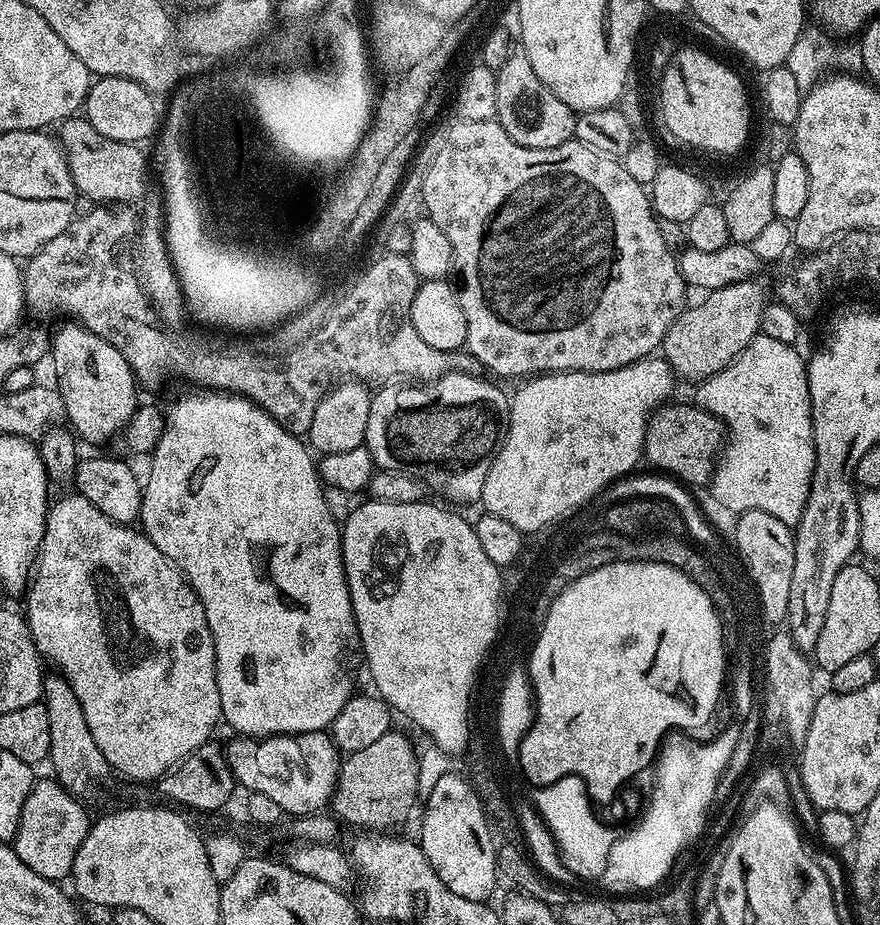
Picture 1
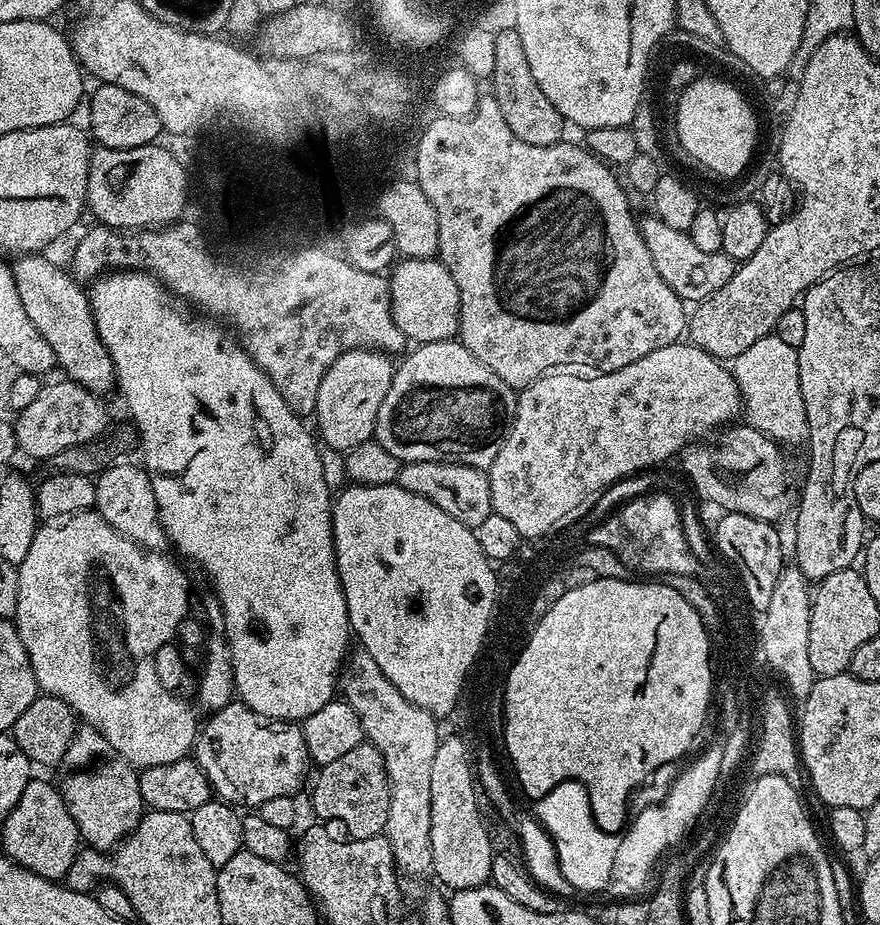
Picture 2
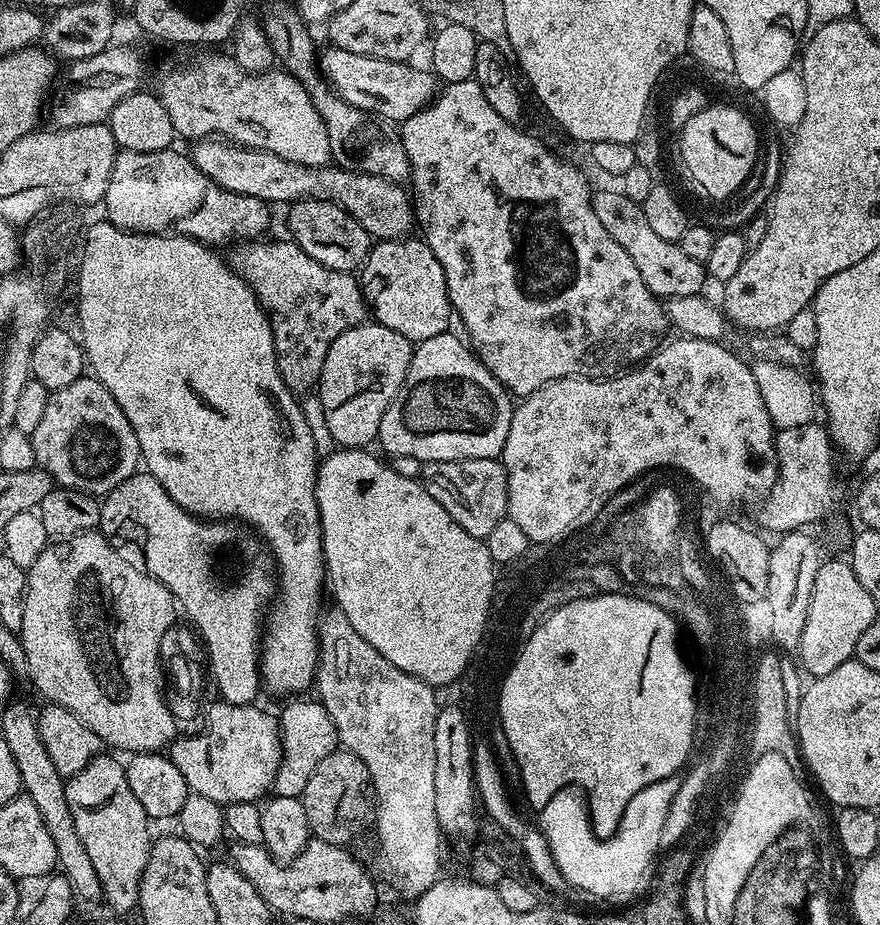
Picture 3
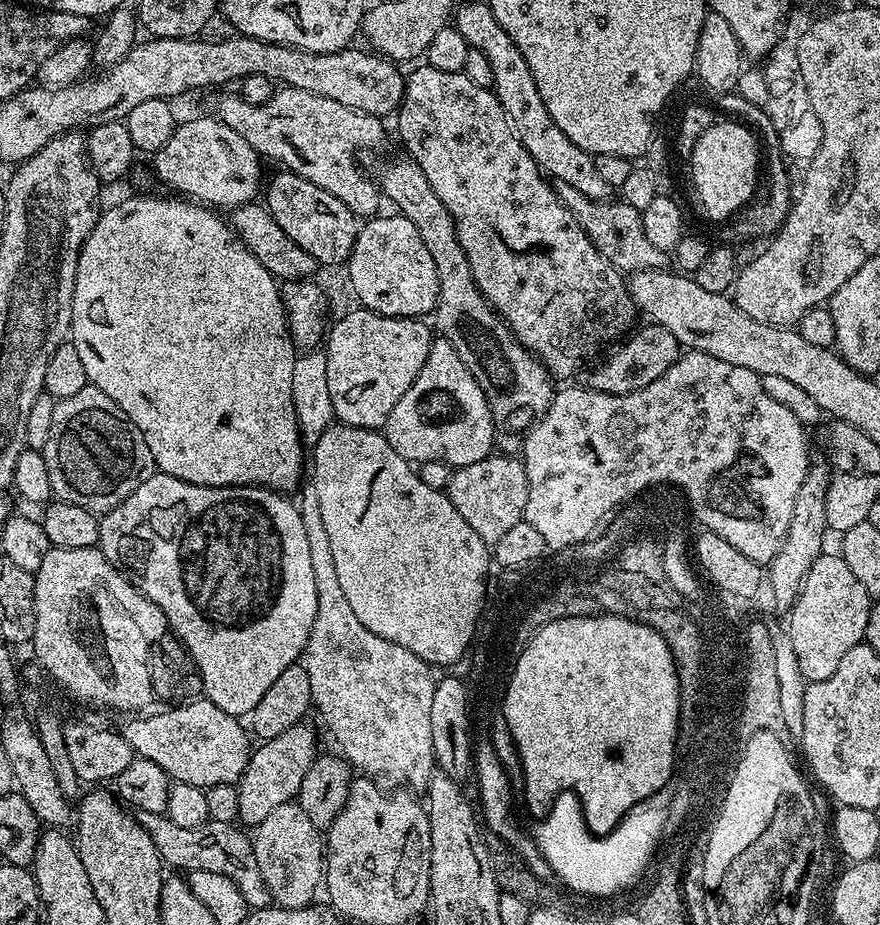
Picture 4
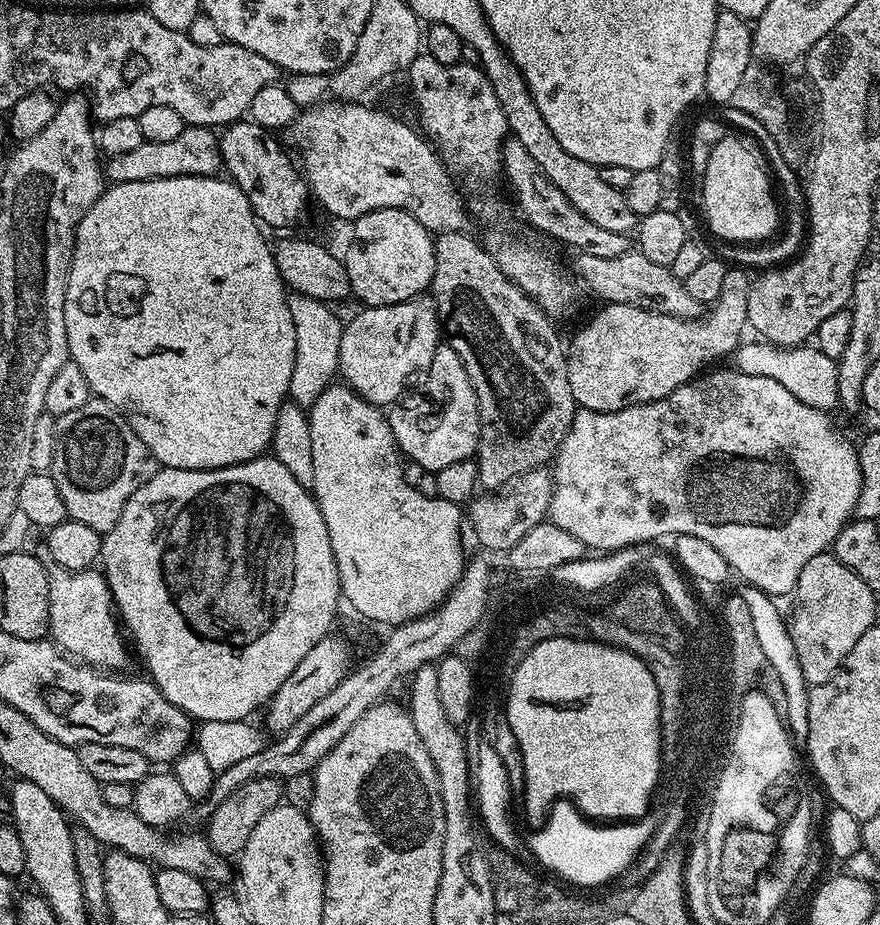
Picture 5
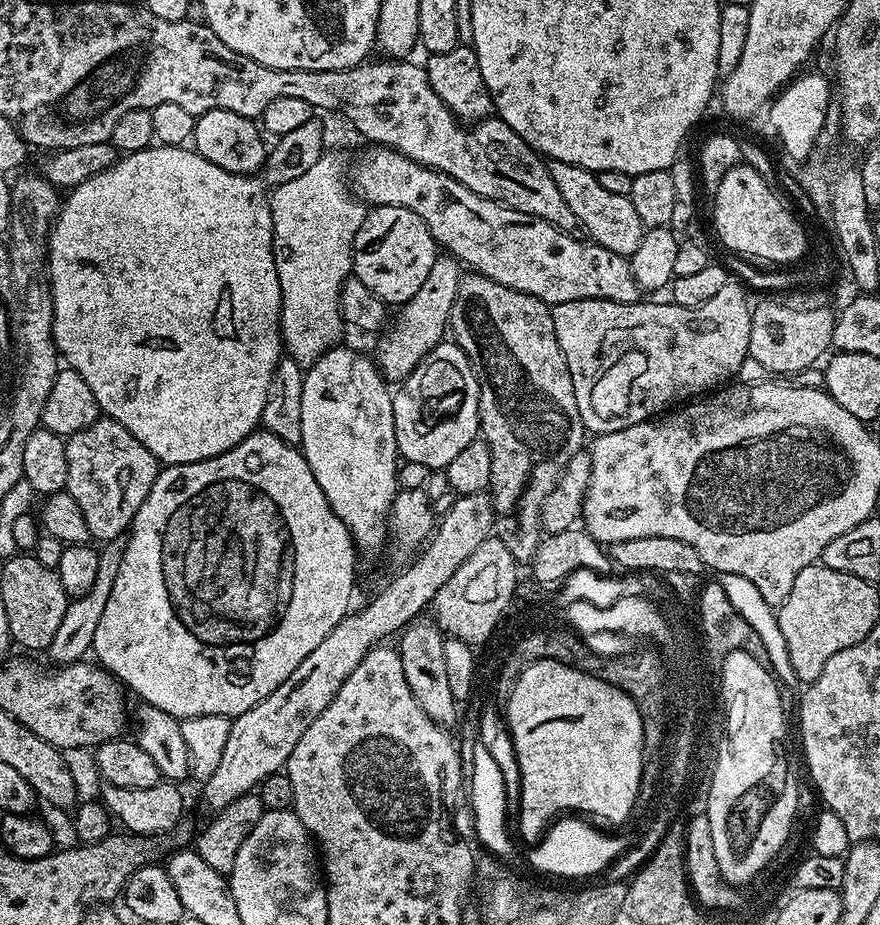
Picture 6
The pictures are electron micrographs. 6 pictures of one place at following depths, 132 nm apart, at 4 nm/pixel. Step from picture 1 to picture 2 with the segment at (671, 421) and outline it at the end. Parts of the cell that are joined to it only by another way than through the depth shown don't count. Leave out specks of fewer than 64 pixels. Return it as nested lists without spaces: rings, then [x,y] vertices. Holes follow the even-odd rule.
[[[747,422],[740,423],[725,427],[719,433],[721,436],[716,448],[707,448],[704,442],[685,448],[682,453],[684,472],[696,487],[697,494],[717,504],[720,510],[780,522],[798,504],[798,484],[792,481],[792,464],[784,457],[785,449],[776,441],[763,436]]]

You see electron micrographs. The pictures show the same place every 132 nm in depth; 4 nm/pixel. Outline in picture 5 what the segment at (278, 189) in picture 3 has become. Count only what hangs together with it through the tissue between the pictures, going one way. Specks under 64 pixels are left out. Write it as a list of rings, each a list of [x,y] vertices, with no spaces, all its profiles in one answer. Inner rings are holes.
[[[185,126],[182,134],[171,142],[150,142],[129,150],[127,154],[107,157],[103,165],[105,177],[112,184],[126,182],[146,182],[154,178],[174,178],[175,176],[215,176],[221,171],[220,141],[217,133],[210,128]]]

